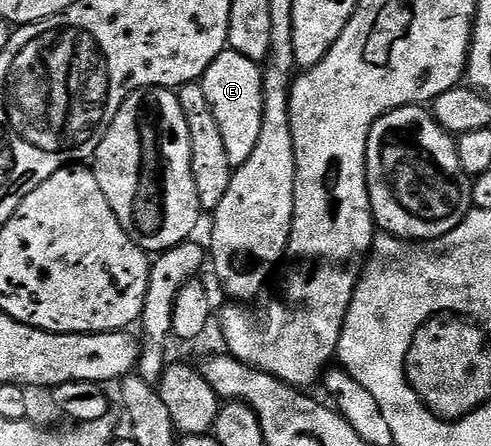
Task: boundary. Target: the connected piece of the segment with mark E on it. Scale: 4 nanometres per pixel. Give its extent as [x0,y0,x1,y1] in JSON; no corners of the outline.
[202,50,264,170]

